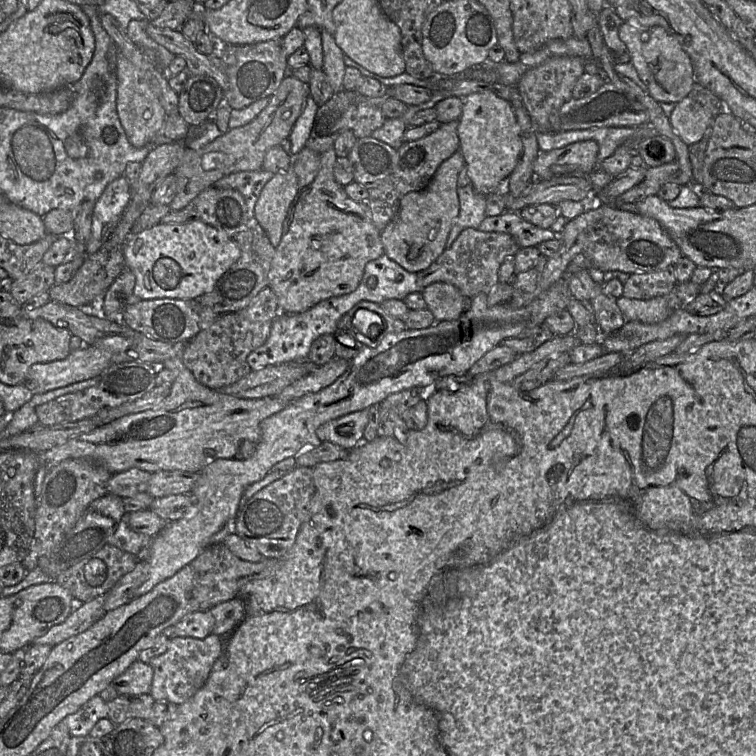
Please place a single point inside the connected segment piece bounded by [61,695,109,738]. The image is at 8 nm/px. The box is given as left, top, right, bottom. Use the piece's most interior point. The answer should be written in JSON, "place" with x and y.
{"place":[80,723]}

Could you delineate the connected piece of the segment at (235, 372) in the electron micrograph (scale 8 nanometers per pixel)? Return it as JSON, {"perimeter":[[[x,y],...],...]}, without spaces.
{"perimeter":[[[268,285],[247,307],[238,312],[219,315],[213,323],[202,328],[190,339],[182,353],[184,365],[199,383],[211,389],[220,390],[224,386],[237,382],[252,371],[247,357],[265,343],[273,321],[279,314],[277,297]]]}

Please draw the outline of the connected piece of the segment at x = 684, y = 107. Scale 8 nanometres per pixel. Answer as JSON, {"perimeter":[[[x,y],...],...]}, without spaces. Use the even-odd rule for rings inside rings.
{"perimeter":[[[689,95],[675,104],[669,121],[679,137],[690,146],[702,139],[708,126],[712,126],[714,117]]]}

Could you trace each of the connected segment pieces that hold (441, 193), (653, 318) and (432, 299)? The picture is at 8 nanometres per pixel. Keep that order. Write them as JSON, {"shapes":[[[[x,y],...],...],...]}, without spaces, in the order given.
{"shapes":[[[[460,151],[440,164],[428,185],[400,200],[396,216],[380,232],[384,254],[408,272],[427,269],[446,249],[446,241],[459,215],[458,175],[465,165]]],[[[668,295],[648,300],[619,297],[616,303],[627,322],[655,324],[664,321],[673,312],[668,304]]],[[[446,282],[430,284],[422,289],[422,294],[435,322],[456,320],[468,306],[469,299]]]]}

